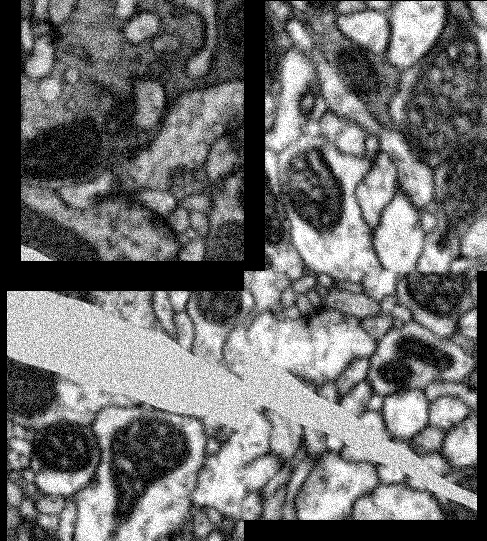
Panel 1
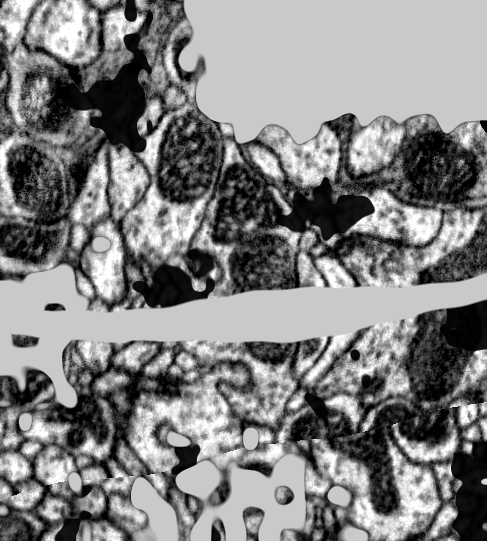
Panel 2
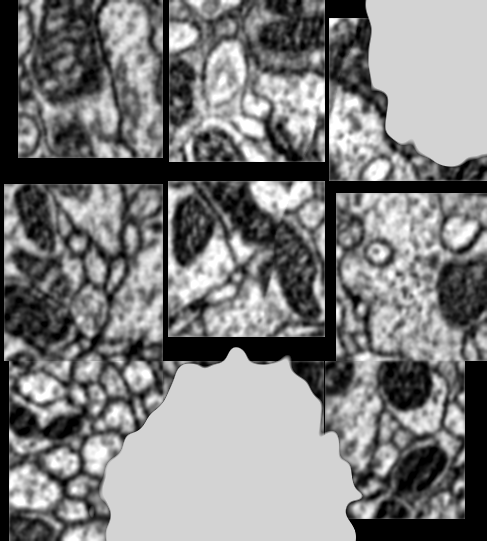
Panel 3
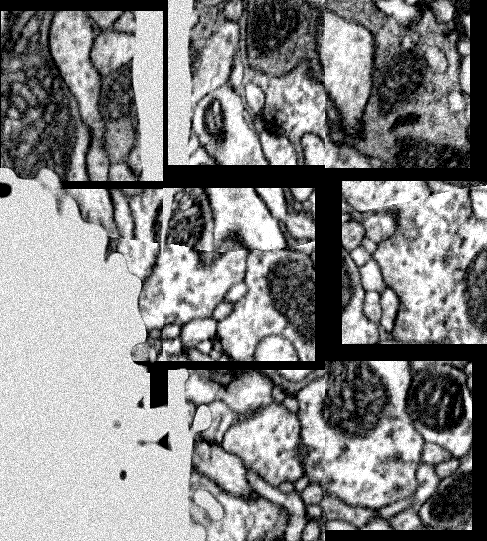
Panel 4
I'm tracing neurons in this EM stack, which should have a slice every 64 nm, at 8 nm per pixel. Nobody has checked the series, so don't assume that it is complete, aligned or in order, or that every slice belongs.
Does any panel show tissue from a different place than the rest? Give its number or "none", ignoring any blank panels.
none

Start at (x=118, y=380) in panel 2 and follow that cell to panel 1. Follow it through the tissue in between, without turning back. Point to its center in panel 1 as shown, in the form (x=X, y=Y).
(x=377, y=327)

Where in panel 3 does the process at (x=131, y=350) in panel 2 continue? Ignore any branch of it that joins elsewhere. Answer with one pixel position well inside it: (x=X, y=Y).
(x=86, y=370)

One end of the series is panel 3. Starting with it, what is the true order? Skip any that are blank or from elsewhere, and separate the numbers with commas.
3, 4, 1, 2

